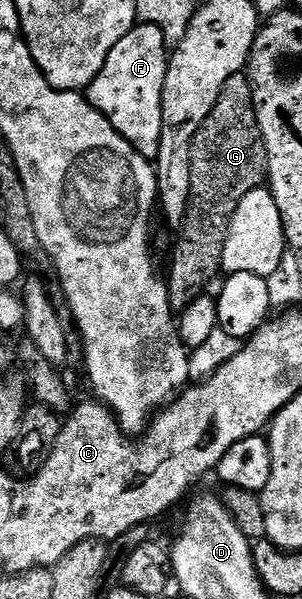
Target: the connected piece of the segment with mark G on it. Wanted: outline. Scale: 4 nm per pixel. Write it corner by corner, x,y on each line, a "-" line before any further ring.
240,73
229,77
217,97
217,103
205,117
205,121
197,129
195,140
191,143
191,207
201,211
201,217
193,221
193,231
197,235
209,235
216,241
189,241
183,235
175,243
175,252
171,255
171,276
165,279
169,295
170,307
175,313
182,313
191,302
208,290
207,286
215,279
215,274
220,274
222,251
225,249
227,231
230,229
231,218
234,211
241,204
241,199
250,190
264,186
267,179
267,144
263,142
263,128
259,125
259,116
255,106
255,93
250,78

